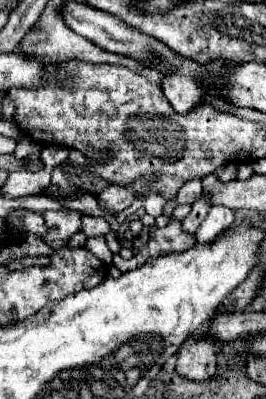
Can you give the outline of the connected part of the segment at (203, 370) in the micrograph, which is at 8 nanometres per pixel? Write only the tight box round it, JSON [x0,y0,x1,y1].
[177,339,217,381]

